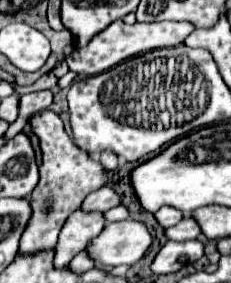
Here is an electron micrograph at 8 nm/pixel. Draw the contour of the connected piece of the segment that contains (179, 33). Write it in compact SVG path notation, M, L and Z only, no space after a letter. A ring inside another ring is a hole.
M121 19L111 23L107 29L103 29L99 35L95 35L85 47L79 47L67 57L69 69L77 75L97 75L103 73L127 57L161 49L161 47L175 47L183 43L183 39L193 31L191 23L175 23L175 21L161 21L161 23L133 23L127 25Z

